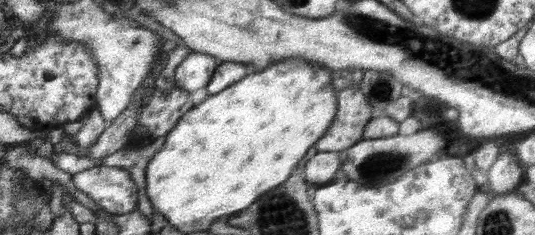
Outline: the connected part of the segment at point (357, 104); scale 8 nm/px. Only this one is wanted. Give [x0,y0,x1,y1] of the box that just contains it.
[315,86,373,152]

